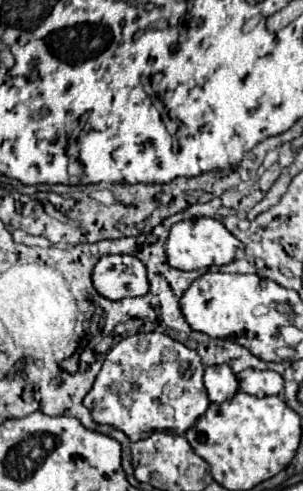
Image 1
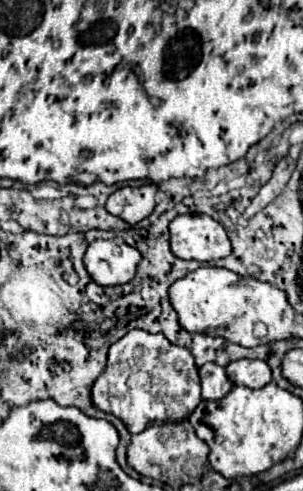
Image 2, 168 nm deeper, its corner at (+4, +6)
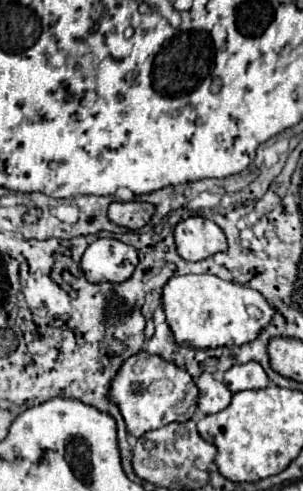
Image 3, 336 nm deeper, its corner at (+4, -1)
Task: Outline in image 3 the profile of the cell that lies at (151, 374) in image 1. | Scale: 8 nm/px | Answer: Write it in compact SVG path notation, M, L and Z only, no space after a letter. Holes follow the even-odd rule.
M138 351L126 359L114 377L114 383L110 383L110 401L120 409L128 433L134 437L164 427L172 421L188 421L196 411L196 397L198 387L194 385L188 371L174 367L174 363L166 363L158 355L148 355L146 351Z

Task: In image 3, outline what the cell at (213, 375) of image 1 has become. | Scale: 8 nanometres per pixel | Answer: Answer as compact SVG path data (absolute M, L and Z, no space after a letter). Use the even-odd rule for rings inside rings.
M202 373L196 381L196 387L200 391L198 393L198 409L204 415L226 409L232 399L230 389L222 381L218 381L212 373Z

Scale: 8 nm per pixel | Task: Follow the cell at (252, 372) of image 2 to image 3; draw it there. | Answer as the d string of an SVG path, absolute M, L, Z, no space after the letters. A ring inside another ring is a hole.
M250 361L228 369L224 373L224 383L232 393L238 393L246 389L266 389L270 385L270 379L256 361Z

